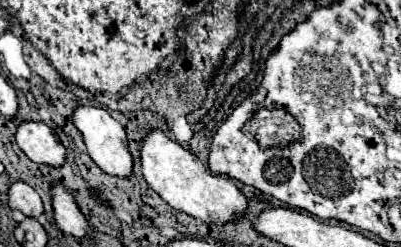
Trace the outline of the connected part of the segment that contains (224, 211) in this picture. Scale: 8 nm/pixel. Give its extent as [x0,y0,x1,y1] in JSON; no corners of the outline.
[141,128,247,224]

